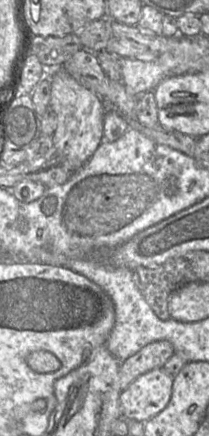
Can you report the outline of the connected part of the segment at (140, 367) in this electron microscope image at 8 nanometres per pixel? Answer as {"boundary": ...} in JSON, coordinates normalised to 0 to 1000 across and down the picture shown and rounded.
{"boundary":[[[770,780],[708,789],[603,823],[579,833],[569,846],[569,890],[579,897],[670,860],[775,844],[833,810],[823,787]]]}

